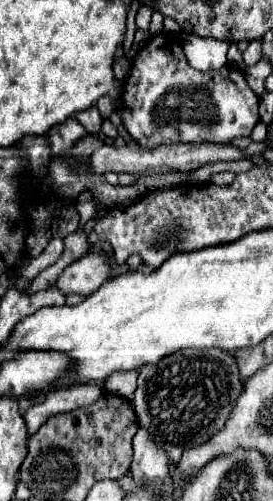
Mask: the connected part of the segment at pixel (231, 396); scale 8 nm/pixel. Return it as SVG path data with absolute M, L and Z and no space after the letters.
M181 349L163 357L159 363L141 367L137 391L133 397L133 409L137 413L139 425L145 427L153 441L169 455L171 467L175 469L183 451L203 445L217 431L221 431L221 427L225 427L225 421L229 419L231 409L235 407L241 391L243 381L237 371L237 361L231 353L223 349Z

